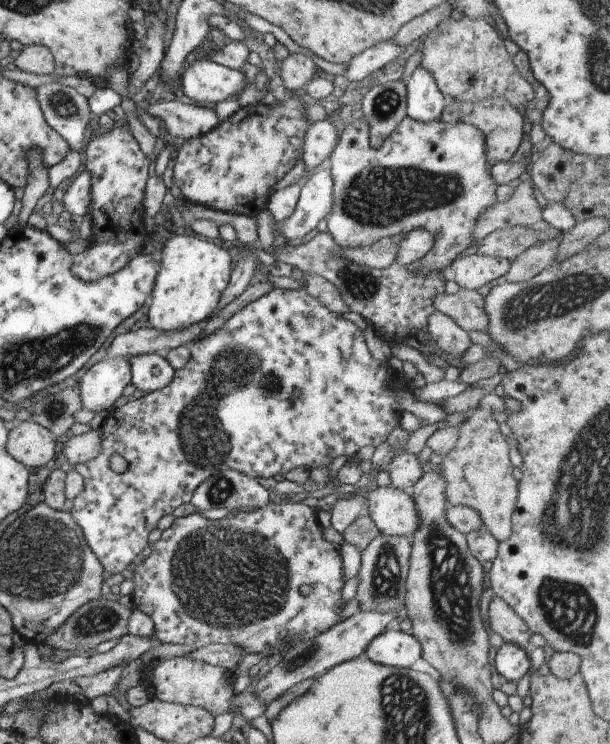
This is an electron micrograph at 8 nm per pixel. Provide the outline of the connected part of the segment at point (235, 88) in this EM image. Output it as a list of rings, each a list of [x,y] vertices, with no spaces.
[[[194,59],[180,74],[182,93],[193,102],[205,102],[205,104],[217,104],[229,95],[238,98],[246,84],[240,71],[221,66],[211,59]]]

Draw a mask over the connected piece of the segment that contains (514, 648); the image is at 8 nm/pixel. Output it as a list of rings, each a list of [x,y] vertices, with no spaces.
[[[505,643],[496,648],[493,658],[495,670],[508,681],[517,682],[530,667],[526,652],[513,643]]]

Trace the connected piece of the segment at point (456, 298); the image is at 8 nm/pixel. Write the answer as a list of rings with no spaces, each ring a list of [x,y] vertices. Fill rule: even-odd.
[[[460,291],[454,295],[437,295],[432,305],[435,311],[452,318],[466,333],[470,330],[486,332],[488,320],[482,292]]]

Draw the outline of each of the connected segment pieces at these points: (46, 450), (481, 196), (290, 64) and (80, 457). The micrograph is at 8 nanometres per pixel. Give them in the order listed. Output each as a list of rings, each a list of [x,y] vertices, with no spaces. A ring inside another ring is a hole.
[[[27,420],[15,423],[8,432],[7,452],[28,470],[38,469],[55,456],[55,442],[52,432],[38,422]]]
[[[405,115],[382,143],[373,148],[369,129],[363,117],[353,120],[340,132],[337,144],[326,161],[333,187],[333,206],[325,218],[327,234],[339,247],[358,249],[422,228],[429,231],[434,242],[420,258],[416,273],[425,277],[432,273],[449,272],[450,264],[475,241],[473,227],[478,217],[497,202],[495,188],[498,185],[489,172],[482,132],[467,121],[444,123],[439,118],[421,122]]]
[[[291,54],[281,61],[279,78],[286,89],[301,90],[313,78],[315,68],[315,64],[307,56]]]
[[[98,429],[80,435],[67,435],[63,439],[62,453],[69,464],[75,466],[77,463],[84,463],[95,457],[101,448],[101,437]]]

